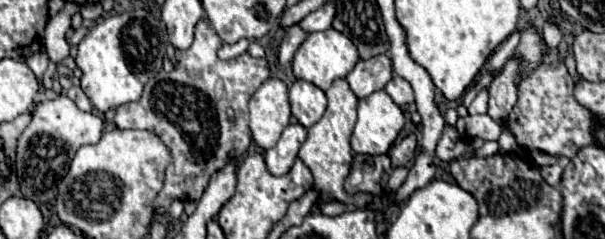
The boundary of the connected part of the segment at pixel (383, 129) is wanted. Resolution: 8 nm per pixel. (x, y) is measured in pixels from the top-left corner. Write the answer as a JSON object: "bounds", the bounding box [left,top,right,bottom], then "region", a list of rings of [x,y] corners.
{"bounds":[350,91,404,155],"region":[[[384,91],[358,101],[358,119],[350,139],[352,151],[360,155],[384,155],[404,127],[402,109]]]}

